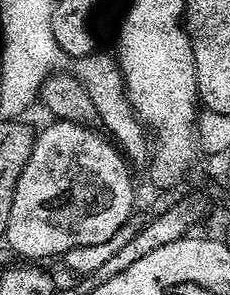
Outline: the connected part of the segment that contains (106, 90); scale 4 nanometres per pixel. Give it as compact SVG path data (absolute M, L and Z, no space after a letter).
M92 54L76 61L75 75L85 85L91 101L98 107L100 127L118 144L125 158L134 166L144 167L151 156L147 146L146 129L143 127L133 108L129 105L129 98L125 94L125 80L121 76L120 67L112 55L98 56Z

